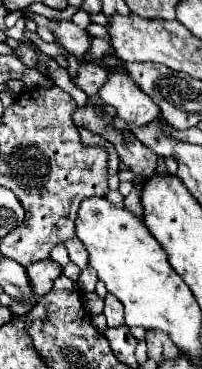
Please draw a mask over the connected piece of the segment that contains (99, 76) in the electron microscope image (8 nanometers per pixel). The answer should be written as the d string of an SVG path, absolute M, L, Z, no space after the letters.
M80 64L74 84L84 90L88 96L96 96L100 86L108 80L108 70L96 64Z

